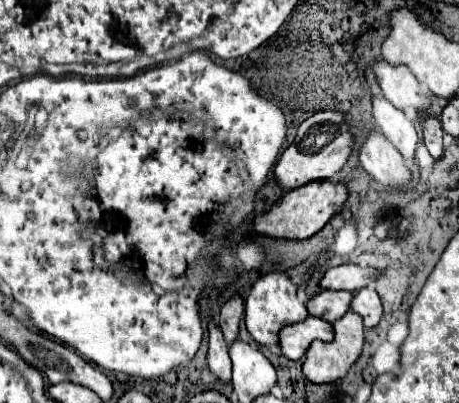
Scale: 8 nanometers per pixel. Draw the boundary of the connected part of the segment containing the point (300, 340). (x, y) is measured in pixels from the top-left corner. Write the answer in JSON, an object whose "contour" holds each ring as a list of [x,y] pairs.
{"contour":[[[306,317],[300,323],[292,323],[284,327],[278,333],[280,339],[280,351],[288,359],[300,359],[312,341],[332,341],[334,339],[334,329],[330,323],[318,319],[318,317]]]}

